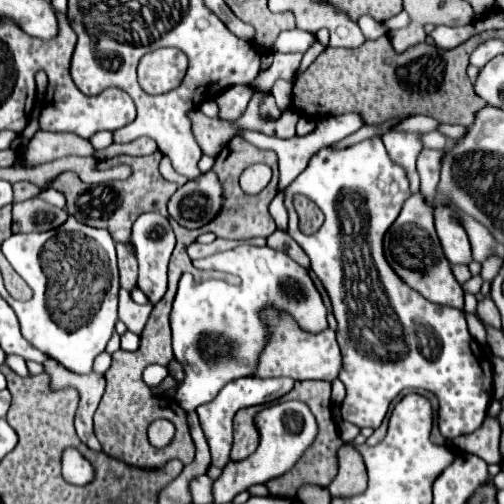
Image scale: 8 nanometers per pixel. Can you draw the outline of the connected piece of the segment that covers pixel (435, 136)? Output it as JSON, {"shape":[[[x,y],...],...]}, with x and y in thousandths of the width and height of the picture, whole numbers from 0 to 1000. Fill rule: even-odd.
{"shape":[[[869,260],[837,264],[837,268],[833,268],[833,280],[837,280],[841,292],[853,292],[853,296],[885,296],[885,292],[893,288],[889,276],[885,276],[877,264],[869,264]]]}

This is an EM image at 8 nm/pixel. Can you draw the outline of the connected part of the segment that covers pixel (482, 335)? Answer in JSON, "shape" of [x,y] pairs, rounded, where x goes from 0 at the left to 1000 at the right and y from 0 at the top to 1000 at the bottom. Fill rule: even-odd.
{"shape":[[[923,621],[923,629],[935,667],[950,681],[964,683],[964,655],[950,631],[933,621]]]}

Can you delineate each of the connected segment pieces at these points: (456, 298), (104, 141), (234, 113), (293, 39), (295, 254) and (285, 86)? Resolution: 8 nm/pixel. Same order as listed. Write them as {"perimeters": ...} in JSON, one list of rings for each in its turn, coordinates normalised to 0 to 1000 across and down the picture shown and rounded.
{"perimeters":[[[[837,383],[813,387],[790,435],[778,442],[778,450],[766,460],[762,470],[762,502],[770,522],[782,530],[782,538],[833,585],[841,585],[849,597],[869,601],[869,605],[889,605],[905,613],[921,613],[921,577],[913,562],[901,554],[893,538],[893,522],[877,502],[869,466],[861,458],[861,415],[845,403]]],[[[198,260],[198,264],[190,264],[190,268],[179,272],[179,284],[190,296],[210,296],[222,284],[222,264],[218,260]]],[[[456,173],[440,181],[425,196],[433,204],[433,236],[456,240],[456,244],[472,240],[484,228],[496,192],[500,192],[500,177],[492,173]]],[[[579,58],[579,62],[560,62],[548,77],[548,89],[544,89],[544,101],[548,105],[603,105],[611,97],[615,85],[623,85],[627,73],[611,62],[599,62],[599,58]]],[[[548,458],[544,466],[536,466],[532,470],[532,490],[548,494],[548,498],[563,498],[571,510],[579,510],[599,530],[615,530],[615,518],[607,510],[607,502],[599,498],[599,490],[563,458]]],[[[548,161],[540,173],[540,188],[548,192],[548,204],[560,220],[567,220],[579,208],[579,165]]]]}

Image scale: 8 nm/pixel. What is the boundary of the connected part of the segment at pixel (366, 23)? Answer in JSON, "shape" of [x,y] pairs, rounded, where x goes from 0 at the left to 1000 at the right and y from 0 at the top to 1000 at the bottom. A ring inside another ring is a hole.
{"shape":[[[718,30],[710,38],[710,54],[718,58],[718,65],[722,65],[726,77],[750,77],[750,73],[758,73],[758,69],[770,65],[770,58],[758,46],[742,42],[734,30]]]}

